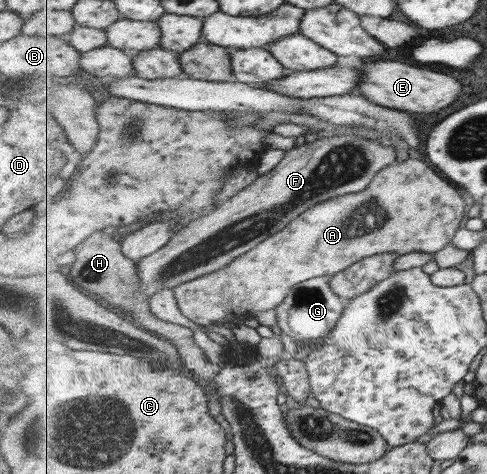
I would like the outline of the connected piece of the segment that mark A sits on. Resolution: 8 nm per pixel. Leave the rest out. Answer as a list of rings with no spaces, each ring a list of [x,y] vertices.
[[[412,158],[412,160],[405,160],[399,163],[395,162],[394,164],[386,167],[386,170],[380,171],[379,174],[372,179],[372,182],[368,185],[366,190],[336,196],[336,198],[332,198],[332,200],[326,200],[326,202],[320,202],[320,204],[312,206],[310,210],[304,212],[304,216],[300,216],[300,218],[298,218],[298,222],[294,220],[294,222],[292,222],[286,230],[282,230],[278,236],[272,236],[270,240],[266,240],[266,242],[264,242],[264,248],[254,248],[254,250],[250,250],[248,254],[240,256],[240,260],[236,260],[236,264],[230,264],[230,266],[228,266],[228,270],[224,270],[224,272],[216,272],[216,274],[212,274],[212,276],[202,276],[200,280],[194,279],[174,287],[175,297],[182,314],[200,326],[208,326],[220,321],[244,324],[244,318],[254,318],[254,316],[256,316],[256,313],[254,312],[270,309],[278,310],[280,303],[283,303],[284,299],[291,294],[292,287],[310,280],[310,278],[326,275],[334,276],[335,274],[340,273],[340,271],[344,271],[346,268],[351,267],[352,264],[360,262],[362,259],[378,254],[384,254],[384,252],[398,252],[398,254],[428,252],[428,254],[435,254],[436,252],[443,251],[448,244],[453,242],[456,233],[458,233],[460,226],[462,226],[462,220],[464,220],[465,214],[466,204],[464,204],[464,200],[462,199],[460,187],[456,186],[451,180],[443,176],[429,160]]]

